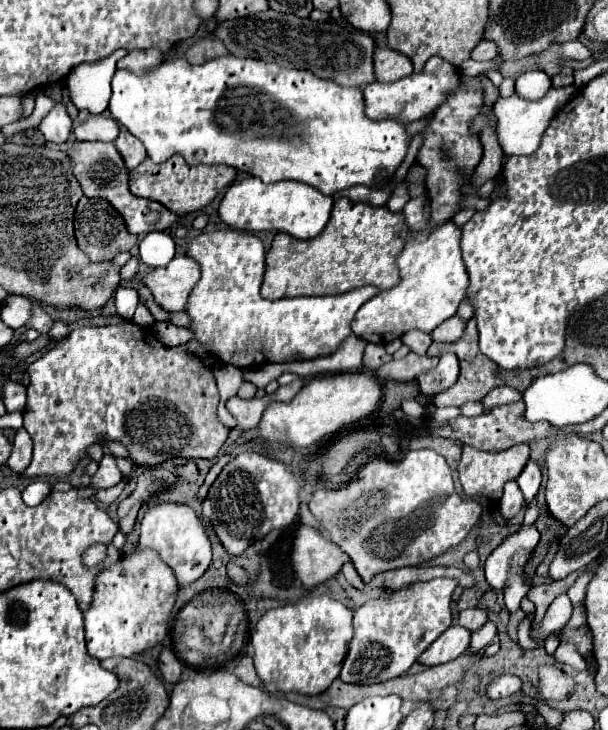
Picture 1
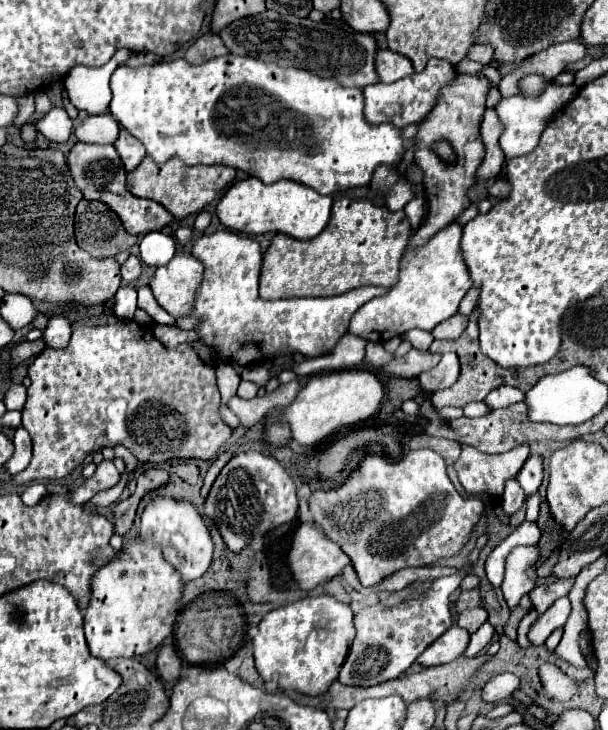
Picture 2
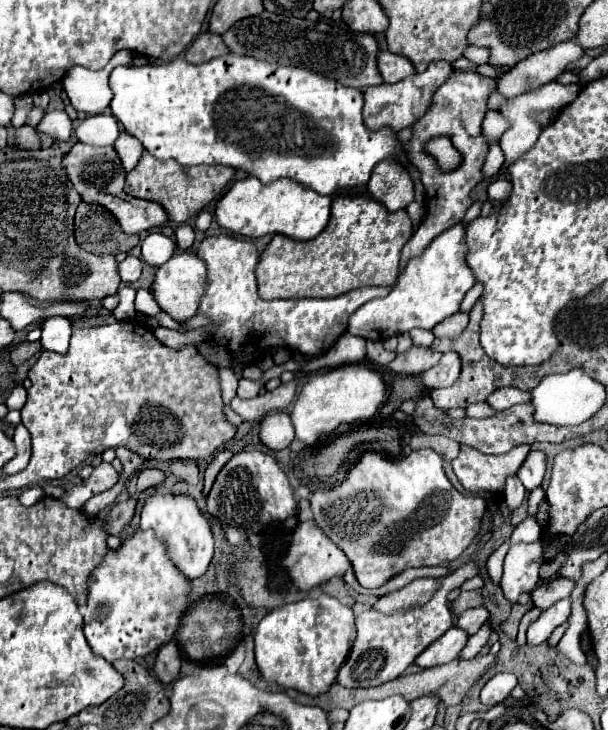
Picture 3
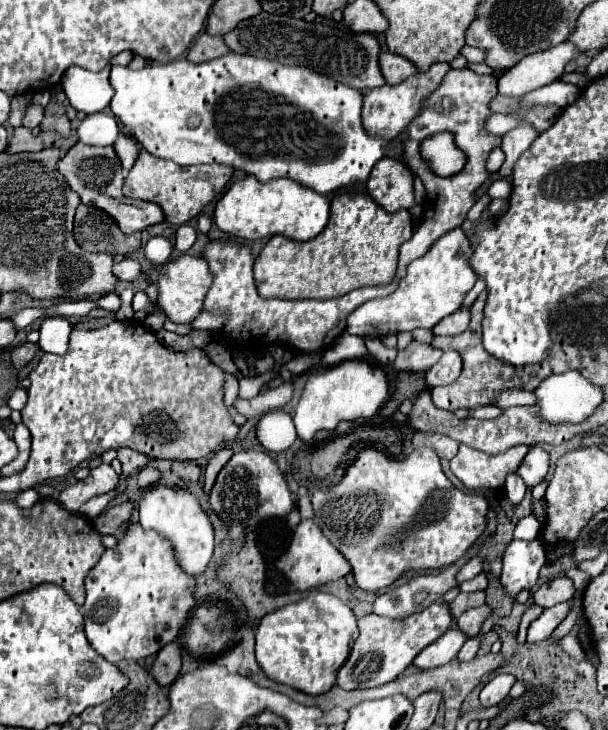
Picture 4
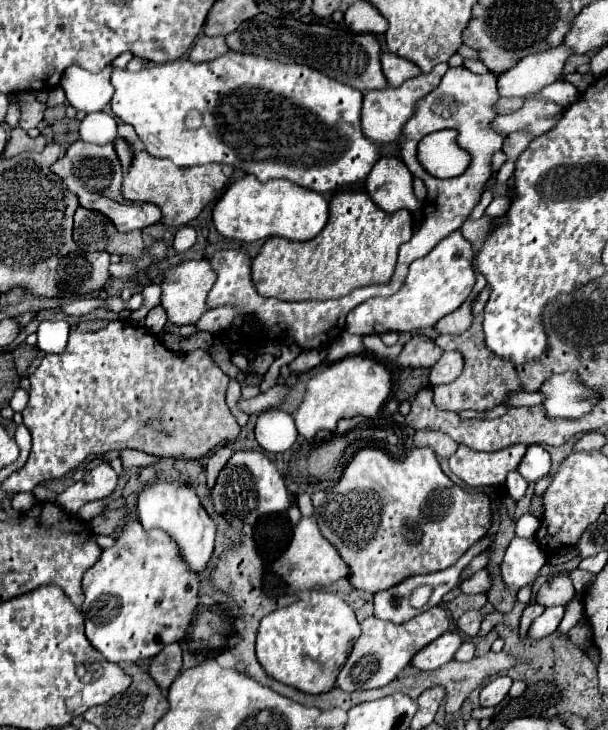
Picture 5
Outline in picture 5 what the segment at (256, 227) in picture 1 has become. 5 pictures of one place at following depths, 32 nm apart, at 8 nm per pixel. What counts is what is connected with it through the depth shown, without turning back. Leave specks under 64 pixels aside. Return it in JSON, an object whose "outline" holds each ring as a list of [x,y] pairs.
{"outline":[[[252,174],[232,182],[212,210],[216,230],[230,240],[254,242],[270,236],[282,236],[296,242],[314,238],[328,220],[328,200],[308,188],[296,186],[288,180],[260,182]]]}

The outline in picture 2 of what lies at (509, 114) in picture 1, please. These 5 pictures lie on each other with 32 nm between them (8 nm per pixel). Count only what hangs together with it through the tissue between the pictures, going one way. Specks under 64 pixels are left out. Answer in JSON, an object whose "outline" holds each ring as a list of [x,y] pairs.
{"outline":[[[548,84],[538,96],[512,96],[512,98],[504,98],[498,106],[496,112],[500,116],[500,120],[504,122],[504,132],[500,136],[500,148],[506,154],[506,160],[516,158],[516,156],[524,156],[528,152],[532,152],[538,146],[540,134],[546,128],[546,120],[548,116],[552,116],[554,112],[558,112],[560,108],[564,108],[564,104],[572,102],[578,94],[578,86],[570,84],[570,86],[558,86],[558,84]]]}

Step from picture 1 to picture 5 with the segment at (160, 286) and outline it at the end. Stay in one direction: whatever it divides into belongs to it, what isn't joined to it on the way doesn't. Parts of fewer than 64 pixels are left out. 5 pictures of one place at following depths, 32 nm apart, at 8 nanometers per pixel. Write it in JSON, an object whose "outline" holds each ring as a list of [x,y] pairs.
{"outline":[[[188,260],[170,268],[166,278],[162,280],[162,306],[168,312],[170,324],[176,324],[176,326],[196,324],[196,320],[200,320],[200,316],[208,310],[206,296],[212,290],[214,282],[216,282],[216,274],[212,272],[212,266],[208,264],[208,260]]]}

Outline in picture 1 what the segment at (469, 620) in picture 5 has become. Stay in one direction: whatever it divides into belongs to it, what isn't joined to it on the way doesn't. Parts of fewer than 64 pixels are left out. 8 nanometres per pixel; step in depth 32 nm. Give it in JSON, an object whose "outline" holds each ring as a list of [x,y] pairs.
{"outline":[[[470,608],[470,610],[462,610],[460,612],[458,624],[464,626],[464,628],[468,628],[470,632],[476,632],[486,620],[488,620],[486,610],[482,610],[482,608]]]}

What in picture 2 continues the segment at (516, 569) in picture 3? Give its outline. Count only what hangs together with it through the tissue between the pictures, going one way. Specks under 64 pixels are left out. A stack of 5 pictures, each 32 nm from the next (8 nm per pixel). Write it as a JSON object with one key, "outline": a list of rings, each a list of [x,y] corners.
{"outline":[[[516,546],[506,558],[506,574],[502,592],[510,608],[516,608],[520,598],[536,586],[536,562],[540,558],[538,546]]]}

